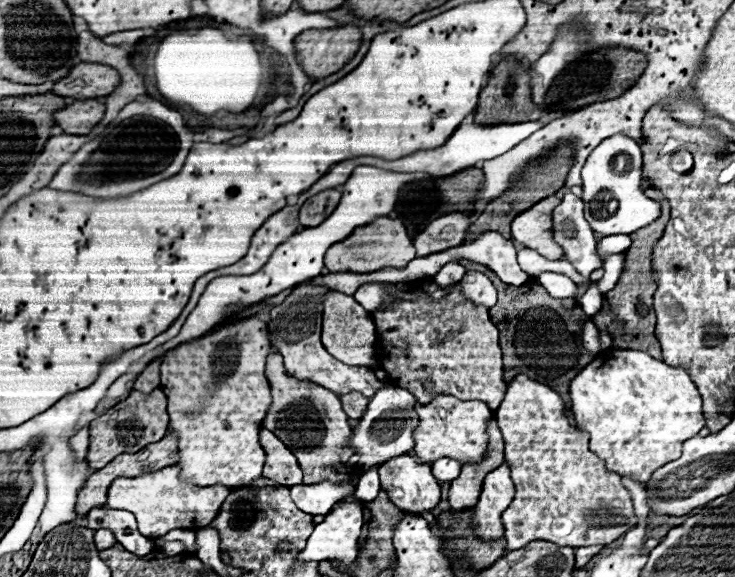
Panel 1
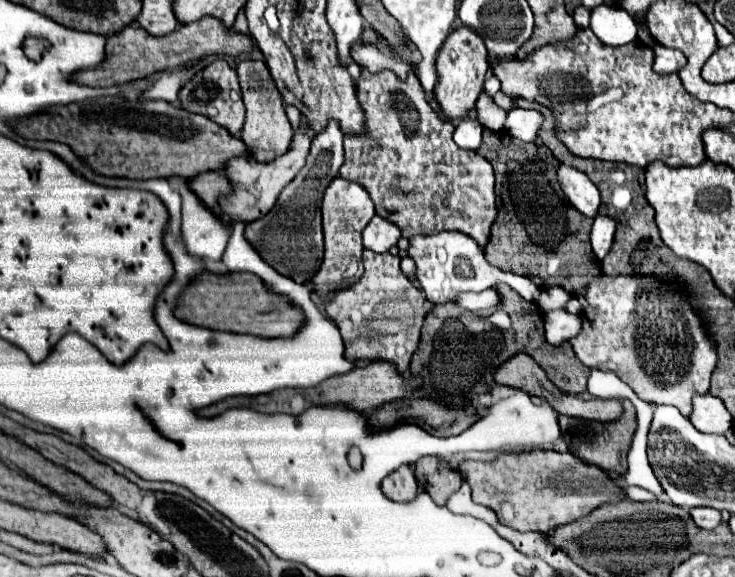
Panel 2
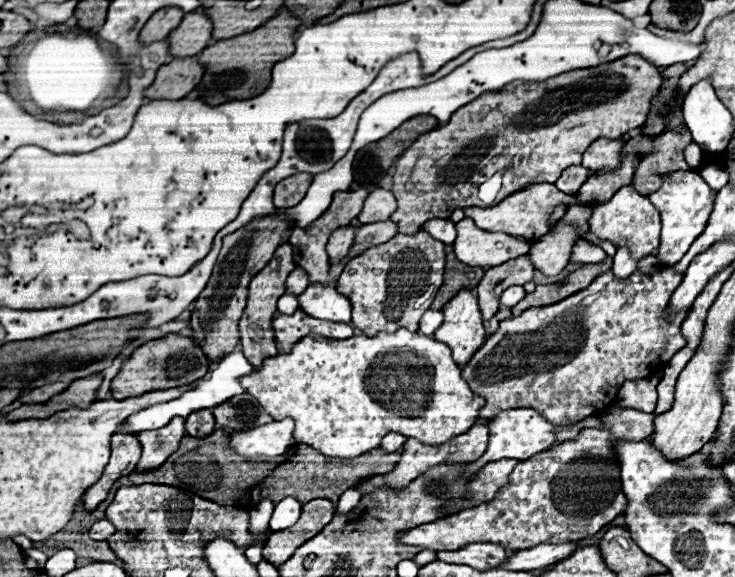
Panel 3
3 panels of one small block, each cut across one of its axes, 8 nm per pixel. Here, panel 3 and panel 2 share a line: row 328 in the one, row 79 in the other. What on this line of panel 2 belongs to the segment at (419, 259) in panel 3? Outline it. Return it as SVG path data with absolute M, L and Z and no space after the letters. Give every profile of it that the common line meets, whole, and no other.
M362 70L358 80L358 100L366 114L366 134L344 136L344 166L340 178L352 180L364 186L376 206L376 214L394 222L404 238L414 234L438 234L442 230L456 230L472 236L480 248L490 240L490 228L496 220L496 196L494 196L494 170L488 160L478 156L474 150L458 148L452 140L454 124L440 118L436 110L424 98L424 90L414 74L406 82L400 82L394 72L384 70L370 74Z

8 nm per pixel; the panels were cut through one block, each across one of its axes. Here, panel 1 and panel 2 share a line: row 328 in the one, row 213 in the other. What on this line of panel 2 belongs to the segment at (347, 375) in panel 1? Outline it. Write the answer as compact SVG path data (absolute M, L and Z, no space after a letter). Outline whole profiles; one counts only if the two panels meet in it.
M334 120L328 124L328 128L322 134L314 136L304 168L282 190L278 204L264 218L246 224L244 230L246 240L262 256L262 260L266 260L282 276L288 276L300 284L306 284L318 272L324 258L320 204L326 186L338 176L338 170L344 164L342 138L344 134L340 132Z

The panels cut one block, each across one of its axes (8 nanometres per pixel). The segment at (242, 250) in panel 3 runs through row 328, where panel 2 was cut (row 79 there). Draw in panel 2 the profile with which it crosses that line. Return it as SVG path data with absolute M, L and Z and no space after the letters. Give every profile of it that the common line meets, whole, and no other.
M224 60L212 62L210 66L200 70L186 86L182 86L180 88L180 102L182 102L182 108L186 108L186 112L210 116L214 122L222 124L232 136L238 136L242 130L244 104L242 104L238 76L236 76L236 70L232 70L228 66L228 62L224 62Z

